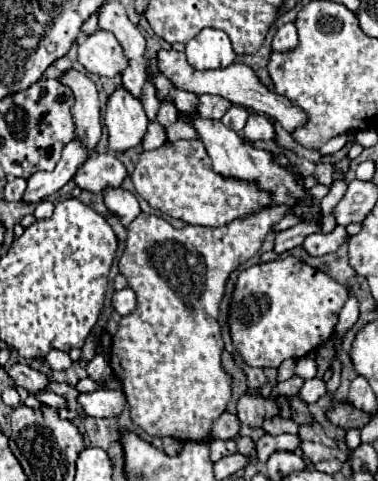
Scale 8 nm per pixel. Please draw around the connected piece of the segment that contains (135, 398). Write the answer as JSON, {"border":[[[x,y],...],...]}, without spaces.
{"border":[[[279,207],[279,211],[261,209],[259,213],[235,219],[223,227],[185,225],[175,229],[157,215],[141,213],[127,227],[127,243],[119,259],[119,273],[135,291],[137,307],[119,321],[109,349],[109,363],[117,379],[123,383],[133,423],[147,435],[173,437],[179,441],[209,439],[211,423],[225,411],[231,399],[231,379],[221,369],[223,339],[217,325],[217,311],[225,293],[225,281],[231,271],[261,249],[265,235],[279,219],[283,219],[283,207]]]}

